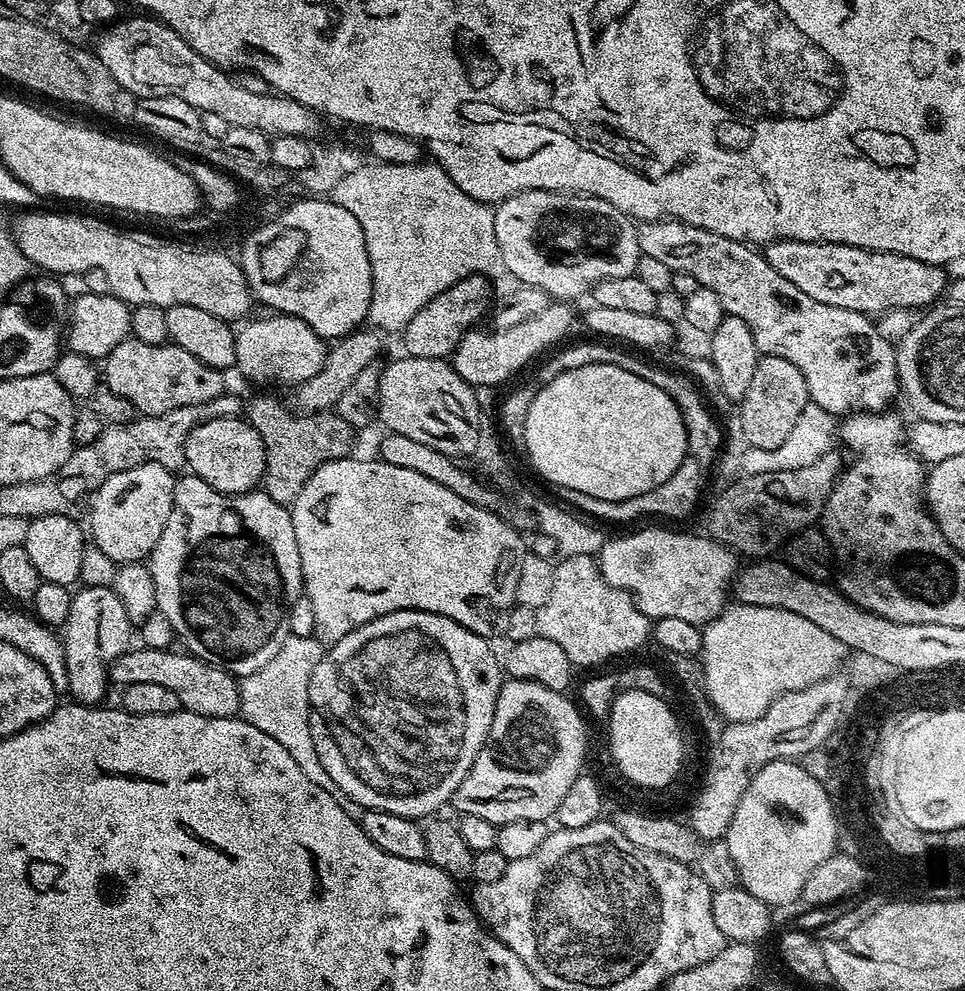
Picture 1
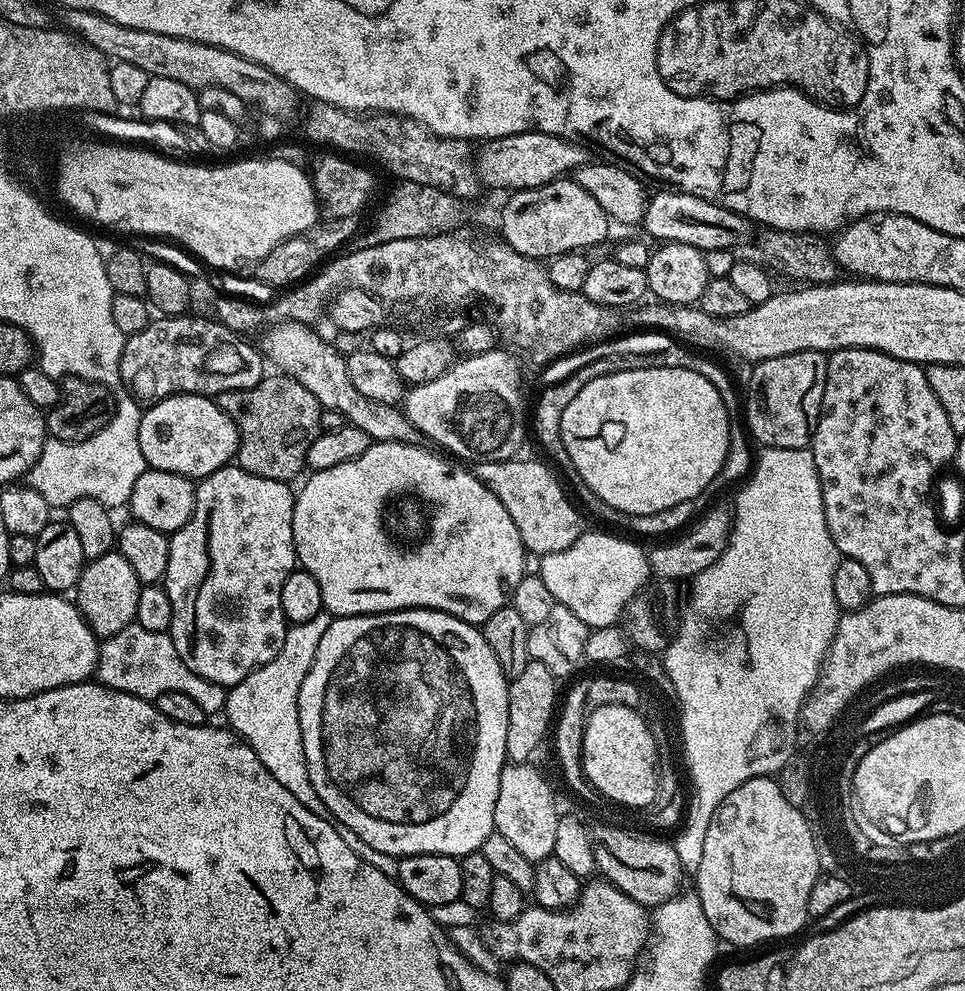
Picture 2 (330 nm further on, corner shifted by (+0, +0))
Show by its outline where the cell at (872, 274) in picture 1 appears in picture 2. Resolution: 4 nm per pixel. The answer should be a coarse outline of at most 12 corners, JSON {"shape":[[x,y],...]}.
{"shape":[[689,192],[651,193],[645,237],[739,249],[749,221]]}

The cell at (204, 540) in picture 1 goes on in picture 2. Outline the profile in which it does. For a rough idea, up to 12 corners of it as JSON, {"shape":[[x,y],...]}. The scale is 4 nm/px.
{"shape":[[283,480],[195,485],[162,587],[174,650],[233,686],[282,650]]}

